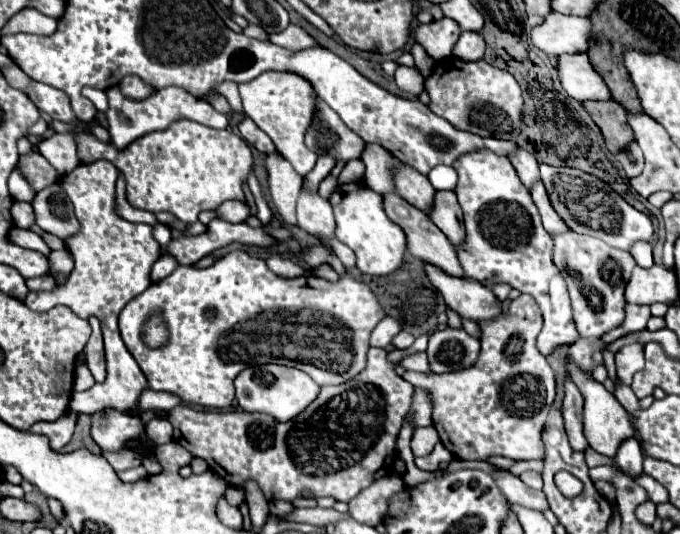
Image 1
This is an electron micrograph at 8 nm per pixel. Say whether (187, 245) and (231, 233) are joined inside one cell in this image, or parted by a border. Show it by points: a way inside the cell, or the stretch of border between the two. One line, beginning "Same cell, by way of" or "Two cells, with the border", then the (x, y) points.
Same cell, by way of (221, 241)

